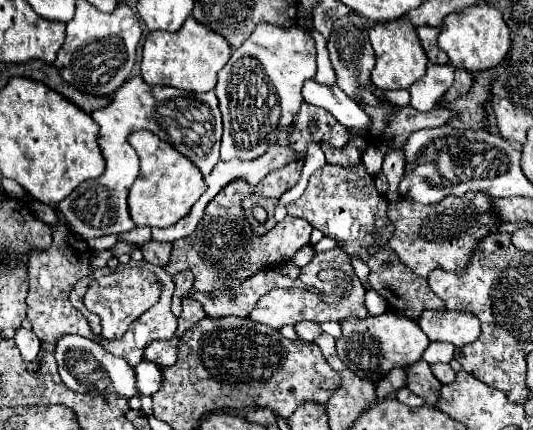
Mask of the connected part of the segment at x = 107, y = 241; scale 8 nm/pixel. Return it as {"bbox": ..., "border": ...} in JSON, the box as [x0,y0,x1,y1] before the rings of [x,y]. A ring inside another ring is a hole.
{"bbox":[87,234,119,251],"border":[[[113,234],[98,238],[92,238],[87,241],[88,246],[93,251],[107,250],[118,241],[119,234]]]}

